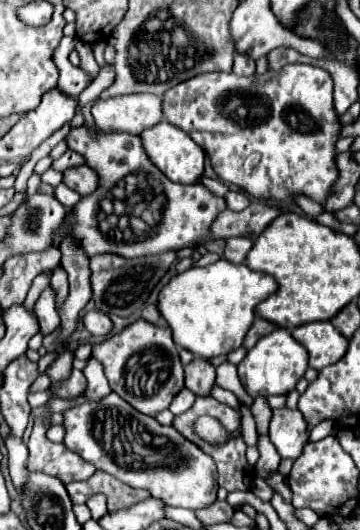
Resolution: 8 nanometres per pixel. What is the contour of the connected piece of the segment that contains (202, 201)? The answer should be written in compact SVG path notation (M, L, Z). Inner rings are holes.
M72 127L70 133L66 135L66 143L70 151L76 151L84 157L84 163L98 173L98 189L92 195L84 195L66 215L60 227L62 239L68 235L80 247L88 257L102 255L102 253L114 253L124 259L136 259L144 255L160 255L166 251L178 251L184 247L198 247L202 243L212 241L210 237L210 227L214 219L226 209L226 199L216 197L212 191L208 191L202 183L194 185L180 185L170 181L146 155L144 145L140 135L130 135L122 131L92 131L88 127ZM146 221L146 227L154 229L152 237L132 237L132 229L136 229L134 223Z

